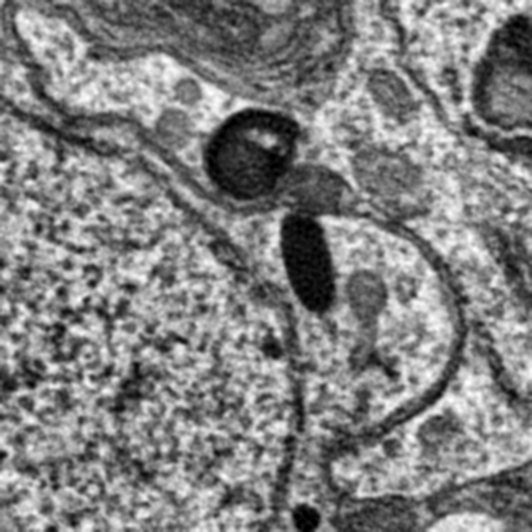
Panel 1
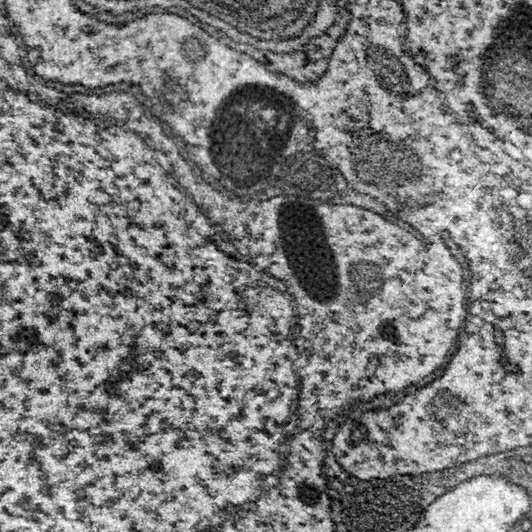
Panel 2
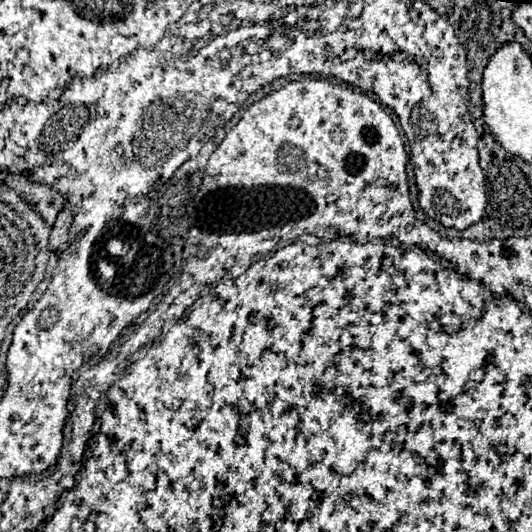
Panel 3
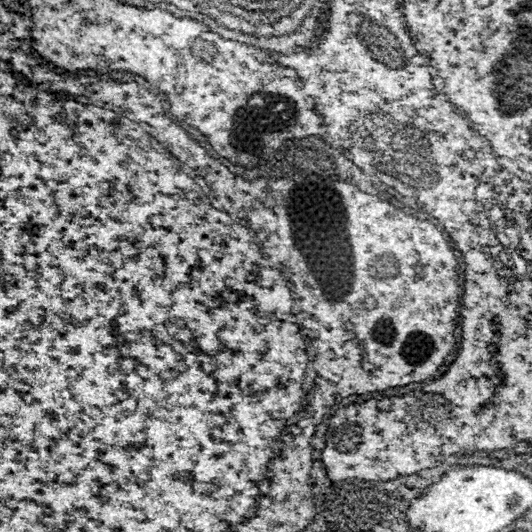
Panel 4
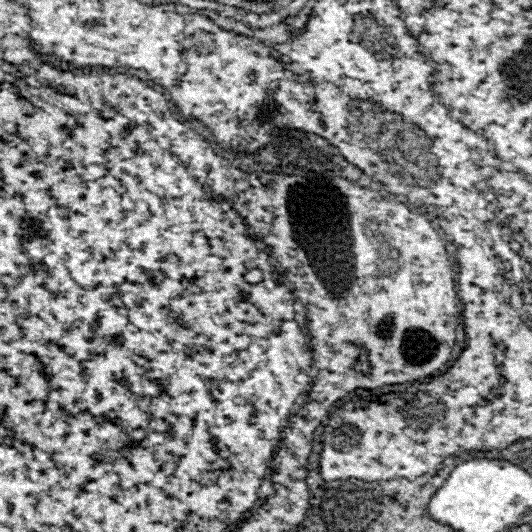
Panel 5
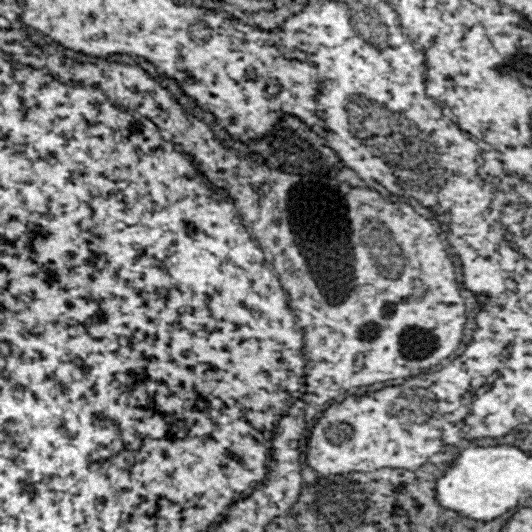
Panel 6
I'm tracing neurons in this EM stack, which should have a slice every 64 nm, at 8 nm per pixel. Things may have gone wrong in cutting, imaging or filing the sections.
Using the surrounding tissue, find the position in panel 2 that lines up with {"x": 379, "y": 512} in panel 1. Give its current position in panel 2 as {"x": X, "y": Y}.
{"x": 387, "y": 491}

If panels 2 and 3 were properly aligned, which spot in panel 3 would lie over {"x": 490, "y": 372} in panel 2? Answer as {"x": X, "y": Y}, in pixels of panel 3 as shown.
{"x": 398, "y": 68}

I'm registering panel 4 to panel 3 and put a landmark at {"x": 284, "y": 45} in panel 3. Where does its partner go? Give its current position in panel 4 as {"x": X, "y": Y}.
{"x": 495, "y": 257}

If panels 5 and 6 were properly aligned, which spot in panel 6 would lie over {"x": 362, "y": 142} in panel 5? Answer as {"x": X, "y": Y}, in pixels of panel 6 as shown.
{"x": 362, "y": 145}

